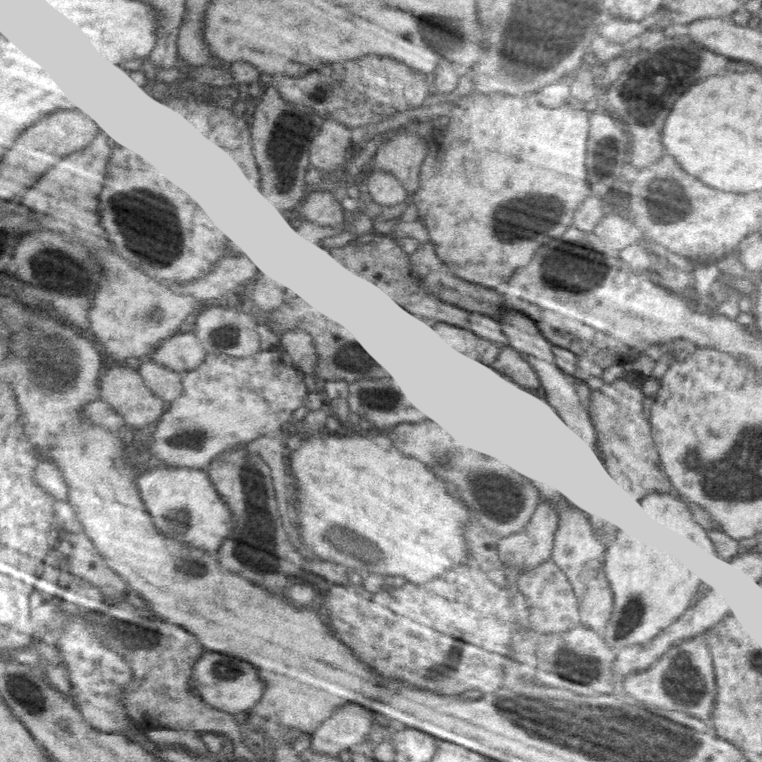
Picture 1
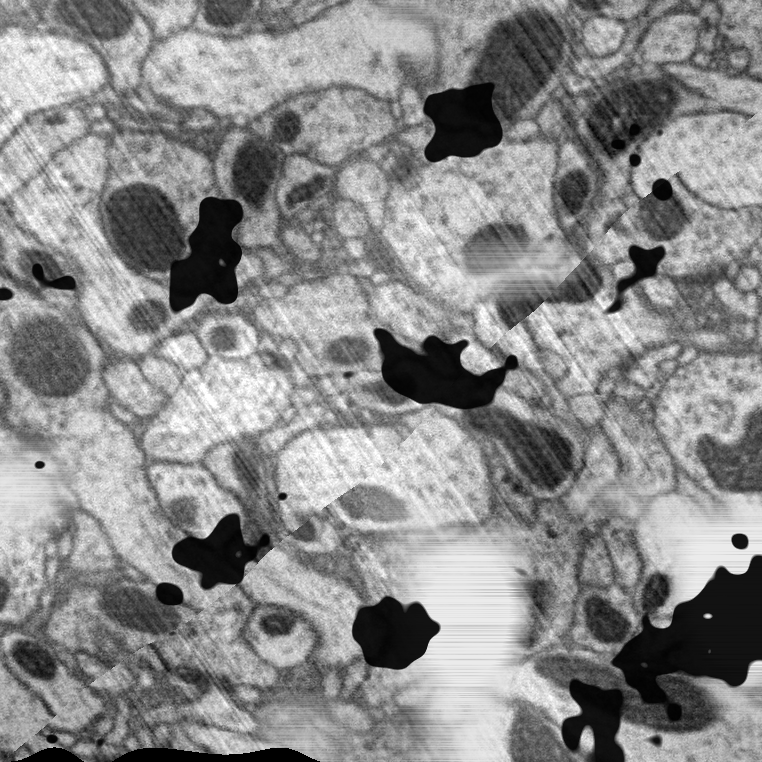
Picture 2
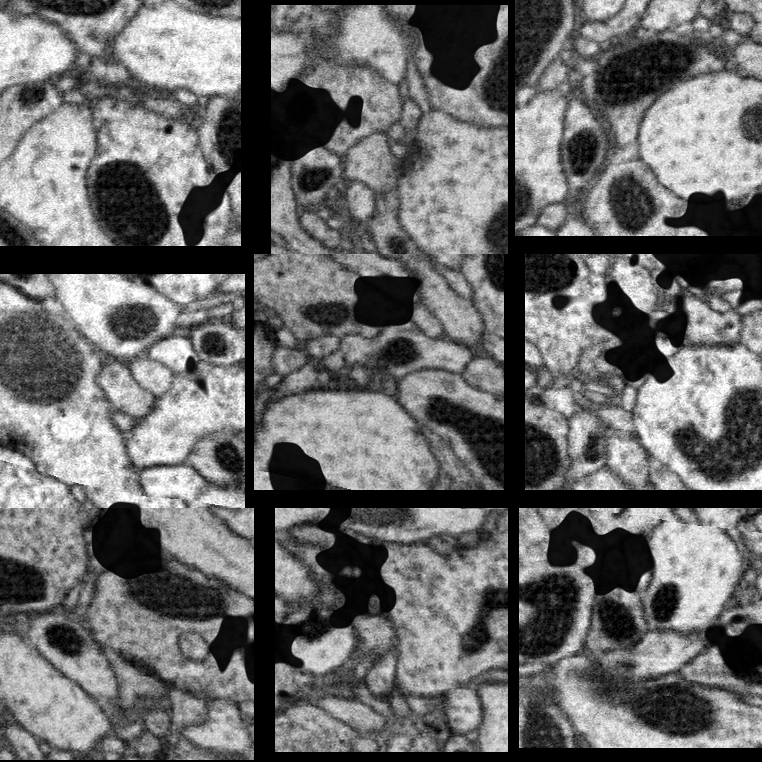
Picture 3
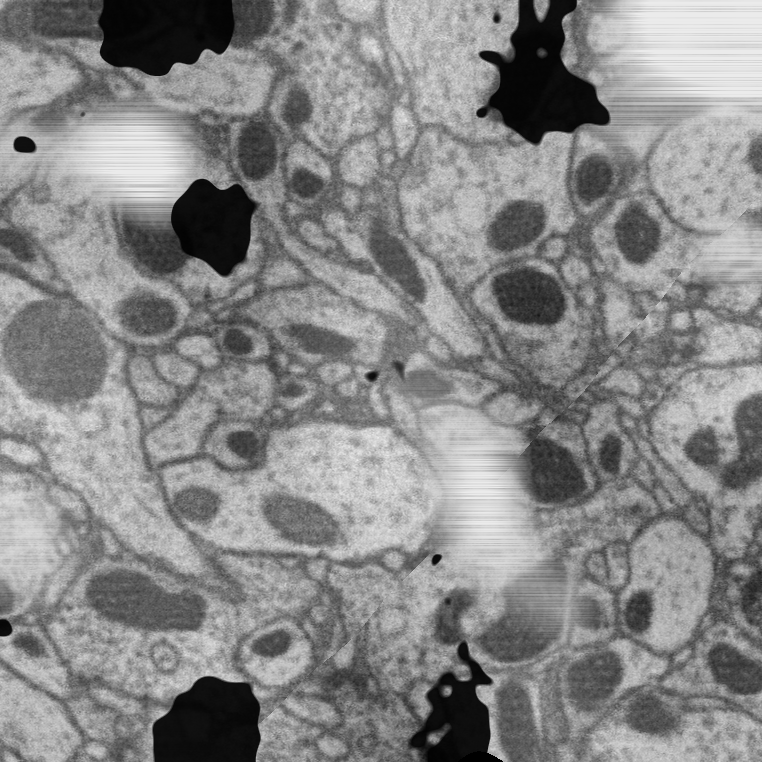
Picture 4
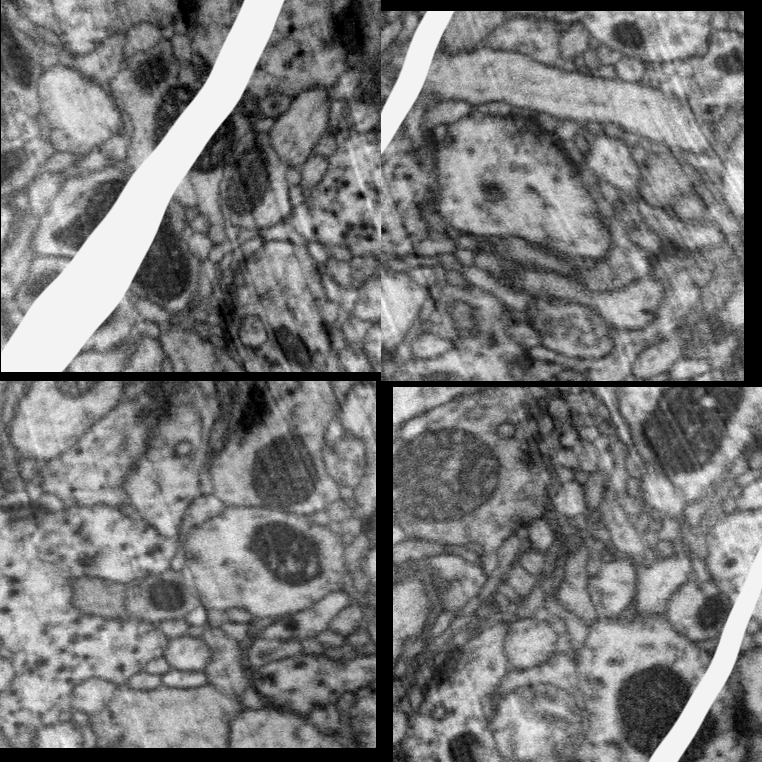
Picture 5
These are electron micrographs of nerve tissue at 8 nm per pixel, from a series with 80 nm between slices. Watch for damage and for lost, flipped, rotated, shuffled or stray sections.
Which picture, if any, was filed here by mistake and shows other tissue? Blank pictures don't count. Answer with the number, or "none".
5

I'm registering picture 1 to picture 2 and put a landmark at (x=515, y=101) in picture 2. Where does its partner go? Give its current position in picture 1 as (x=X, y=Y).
(x=546, y=68)

